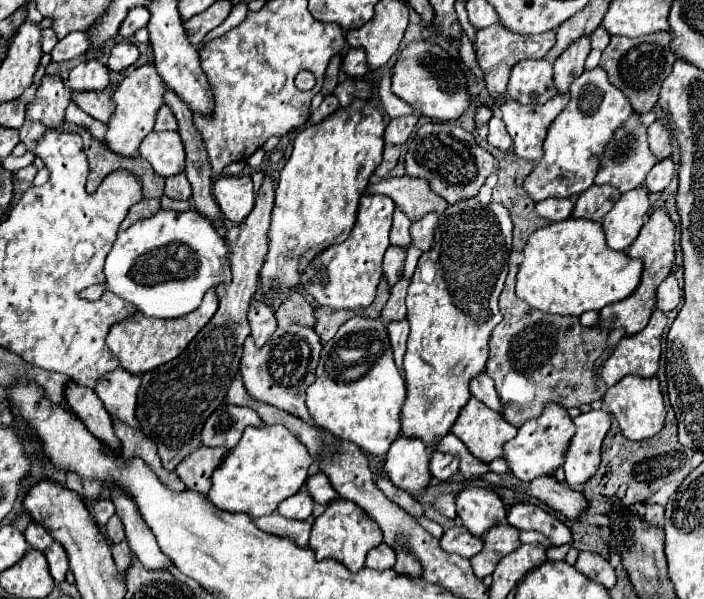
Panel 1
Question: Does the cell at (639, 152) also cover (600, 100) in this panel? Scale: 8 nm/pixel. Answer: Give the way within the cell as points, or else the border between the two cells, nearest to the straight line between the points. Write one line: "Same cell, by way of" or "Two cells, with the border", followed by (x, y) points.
Two cells, with the border (594, 183), (599, 171), (600, 159), (603, 159), (605, 148), (611, 142), (612, 135), (615, 135), (615, 132), (634, 113)

